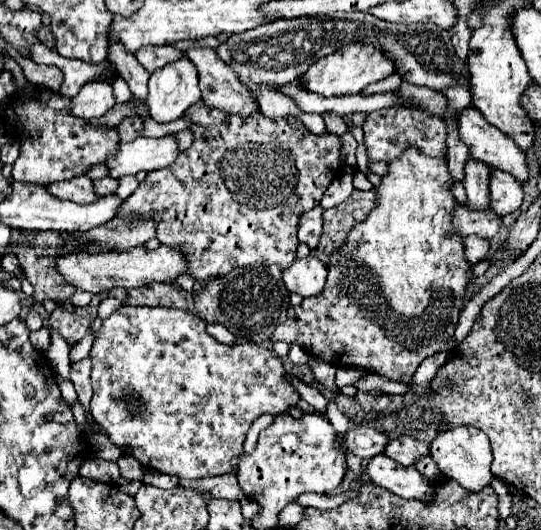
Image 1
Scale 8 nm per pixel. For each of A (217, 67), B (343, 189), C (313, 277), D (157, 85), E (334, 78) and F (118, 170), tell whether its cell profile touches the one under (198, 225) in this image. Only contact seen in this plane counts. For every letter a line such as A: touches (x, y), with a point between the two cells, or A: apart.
A: touches (229, 111)
B: touches (328, 186)
C: touches (290, 264)
D: touches (191, 106)
E: apart
F: touches (165, 166)

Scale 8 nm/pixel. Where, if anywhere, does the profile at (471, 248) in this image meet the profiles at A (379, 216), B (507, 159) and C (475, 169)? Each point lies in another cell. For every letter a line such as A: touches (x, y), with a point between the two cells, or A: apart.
A: touches (464, 253)
B: apart
C: apart

